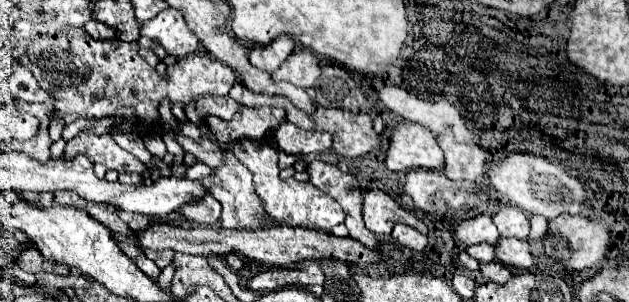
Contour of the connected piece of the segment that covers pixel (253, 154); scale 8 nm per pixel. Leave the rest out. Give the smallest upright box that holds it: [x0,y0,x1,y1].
[233,137,345,230]

